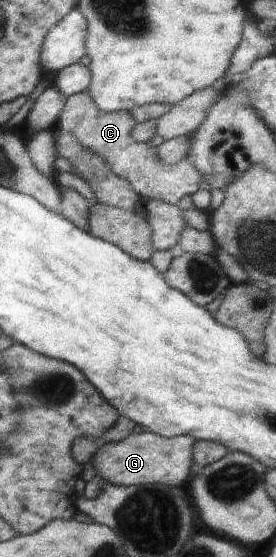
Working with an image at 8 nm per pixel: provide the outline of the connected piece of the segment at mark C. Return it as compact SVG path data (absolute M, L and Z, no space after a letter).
M88 89L71 95L65 100L59 117L59 129L74 134L83 148L98 154L109 168L119 177L128 180L143 200L160 200L172 205L178 205L184 196L192 196L205 184L192 159L186 157L178 163L165 164L161 161L156 146L150 142L139 142L131 134L137 121L130 112L120 110L115 112L102 111L87 94Z

